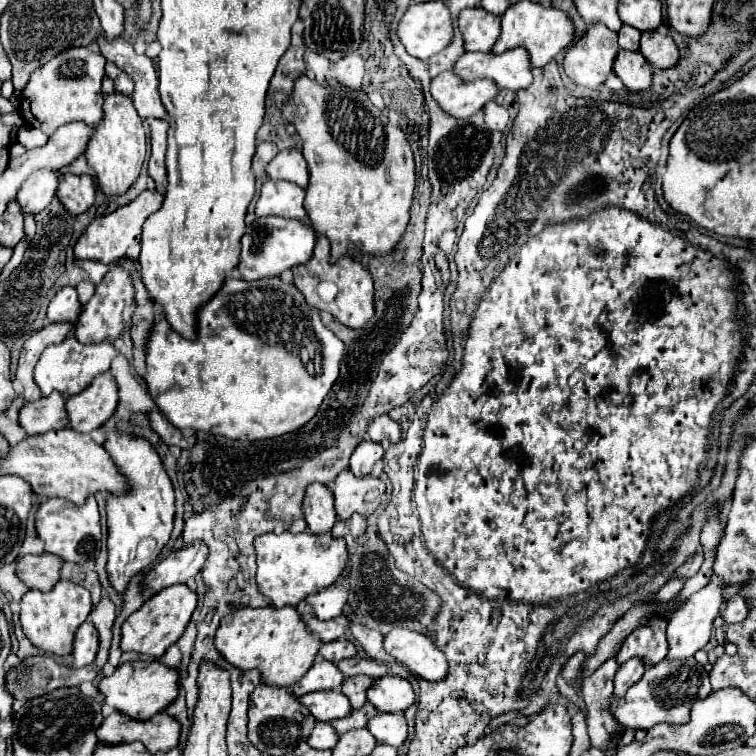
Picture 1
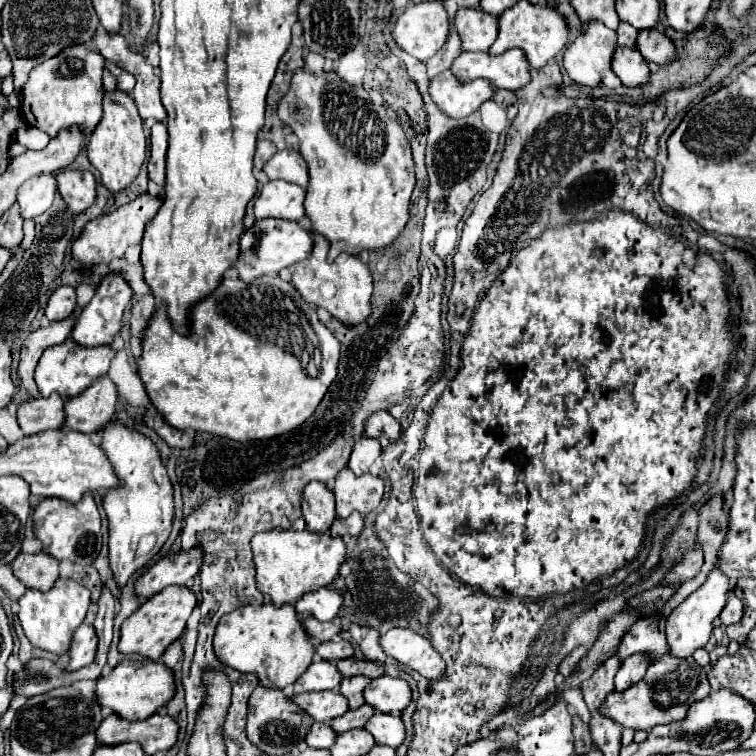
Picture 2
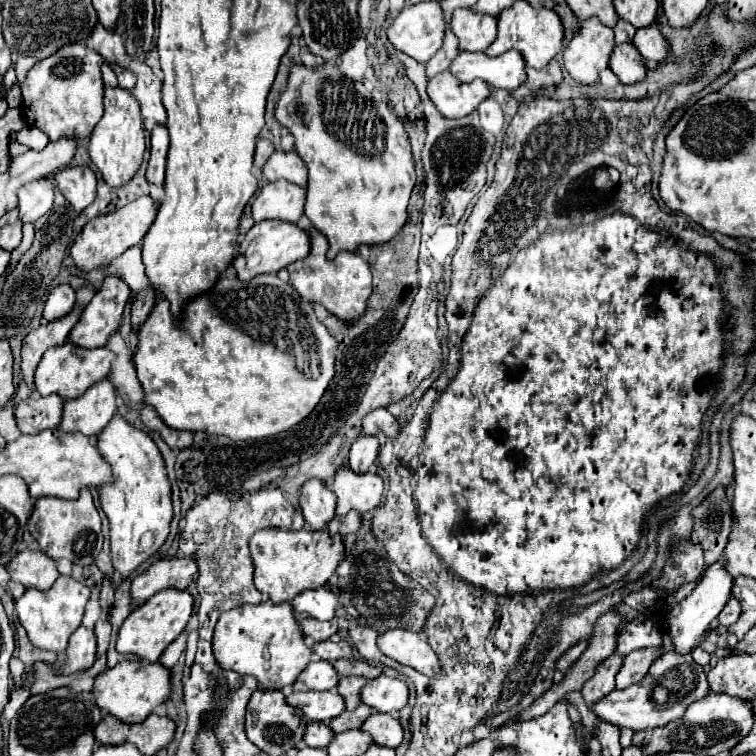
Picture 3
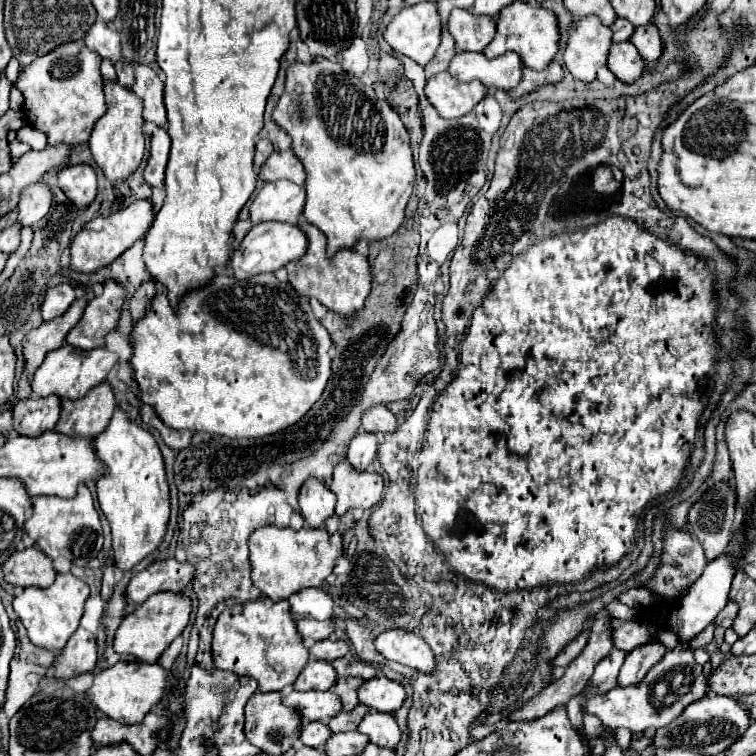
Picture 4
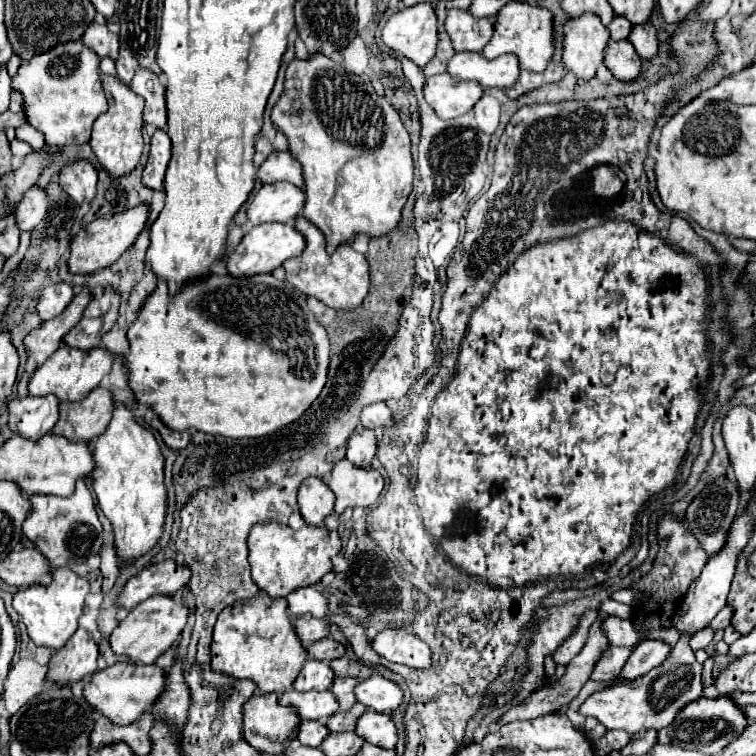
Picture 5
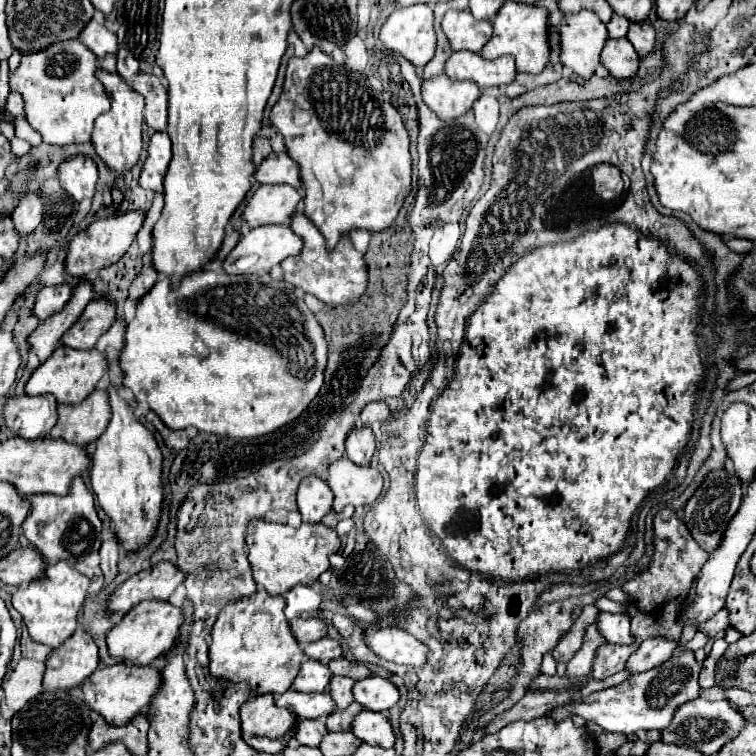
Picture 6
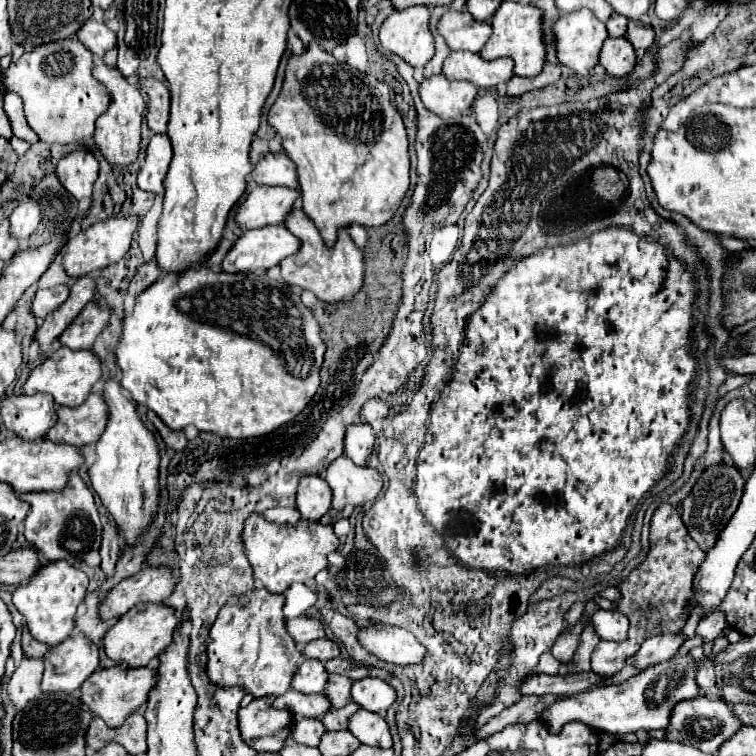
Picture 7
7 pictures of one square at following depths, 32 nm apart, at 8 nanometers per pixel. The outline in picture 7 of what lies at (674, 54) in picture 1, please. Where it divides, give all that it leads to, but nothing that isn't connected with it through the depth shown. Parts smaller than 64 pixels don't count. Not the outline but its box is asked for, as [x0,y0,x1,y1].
[626,20,654,52]

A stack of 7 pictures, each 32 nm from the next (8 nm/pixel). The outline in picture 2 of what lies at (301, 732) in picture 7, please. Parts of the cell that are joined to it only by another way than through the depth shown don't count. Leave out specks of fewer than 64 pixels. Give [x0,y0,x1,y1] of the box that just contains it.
[306,722,336,748]

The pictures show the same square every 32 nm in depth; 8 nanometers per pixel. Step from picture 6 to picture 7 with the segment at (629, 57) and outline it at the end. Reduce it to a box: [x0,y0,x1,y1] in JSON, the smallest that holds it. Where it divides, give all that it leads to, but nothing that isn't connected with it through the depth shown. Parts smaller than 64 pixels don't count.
[598,38,636,76]

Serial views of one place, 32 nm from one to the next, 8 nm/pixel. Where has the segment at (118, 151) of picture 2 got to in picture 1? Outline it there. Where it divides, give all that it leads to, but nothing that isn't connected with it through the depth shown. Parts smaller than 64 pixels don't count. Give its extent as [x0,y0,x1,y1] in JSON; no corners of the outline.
[86,92,146,198]

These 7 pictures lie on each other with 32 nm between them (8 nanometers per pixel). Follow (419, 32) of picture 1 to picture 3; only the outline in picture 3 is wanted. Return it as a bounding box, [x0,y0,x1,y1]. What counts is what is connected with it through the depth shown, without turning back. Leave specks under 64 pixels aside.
[386,2,444,64]

